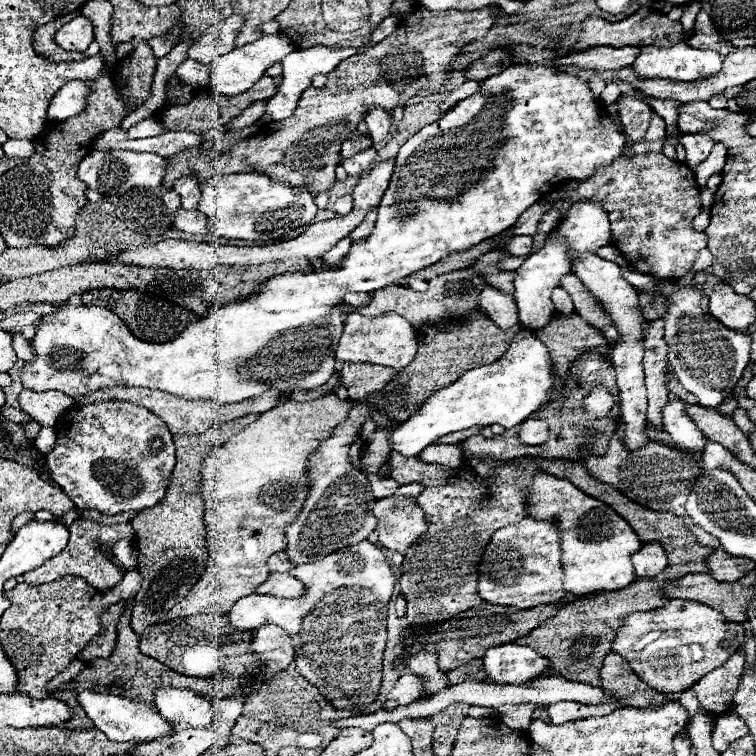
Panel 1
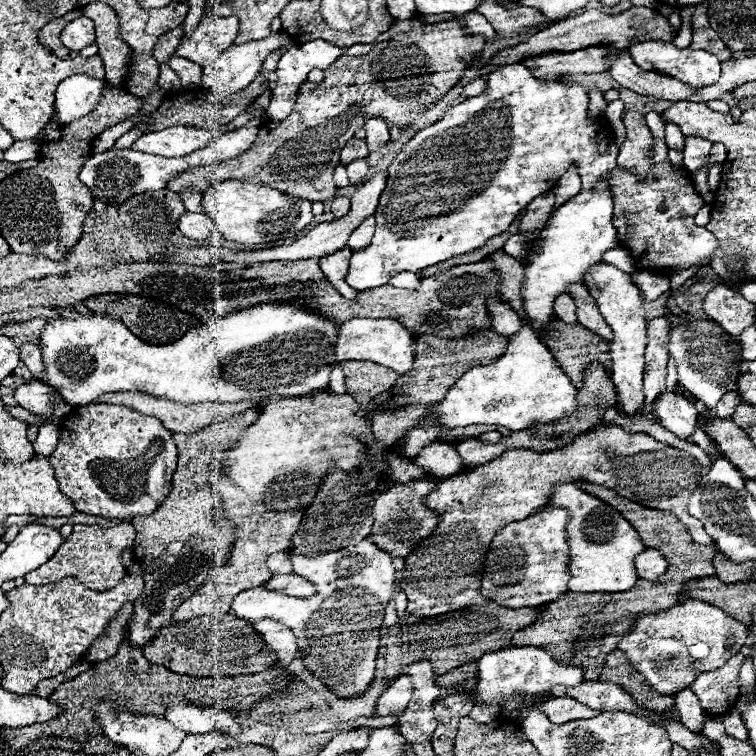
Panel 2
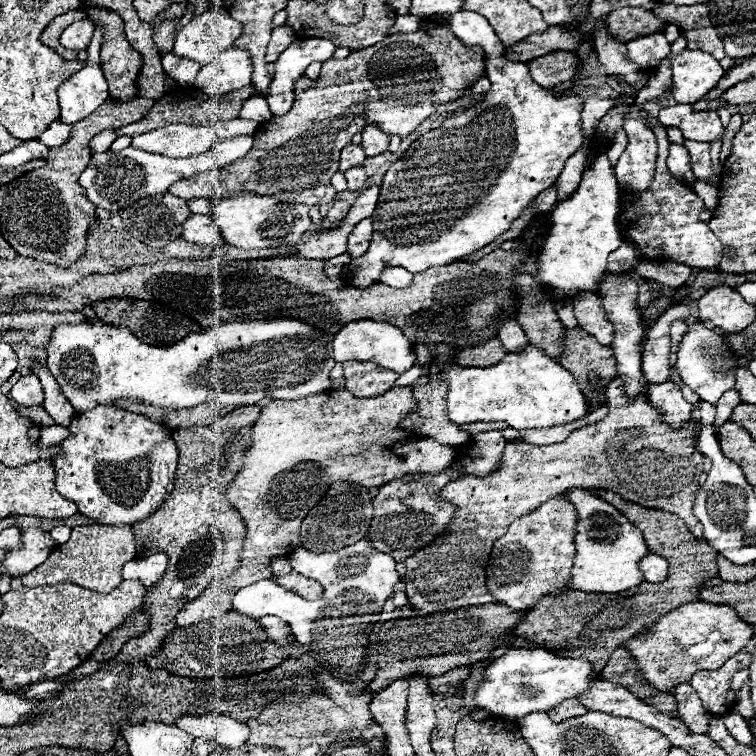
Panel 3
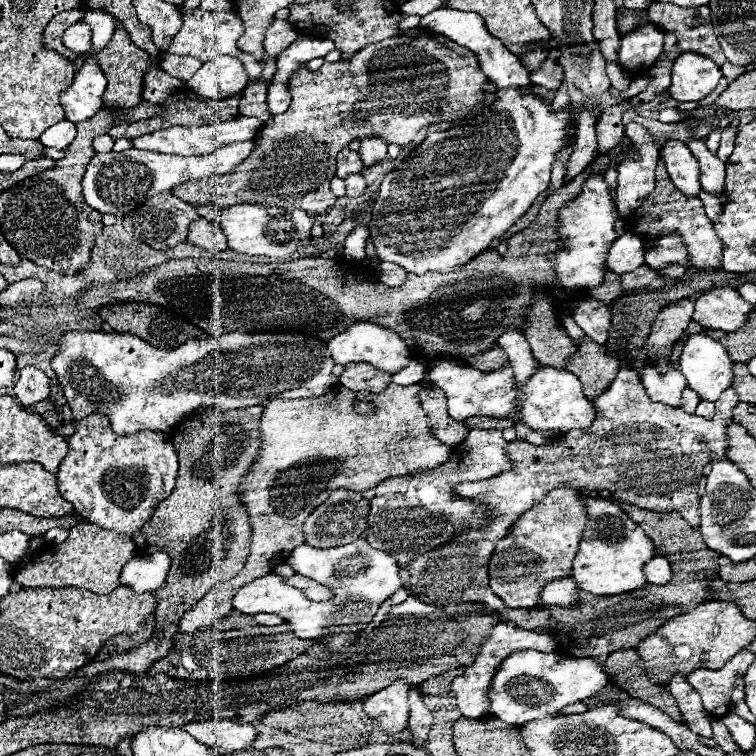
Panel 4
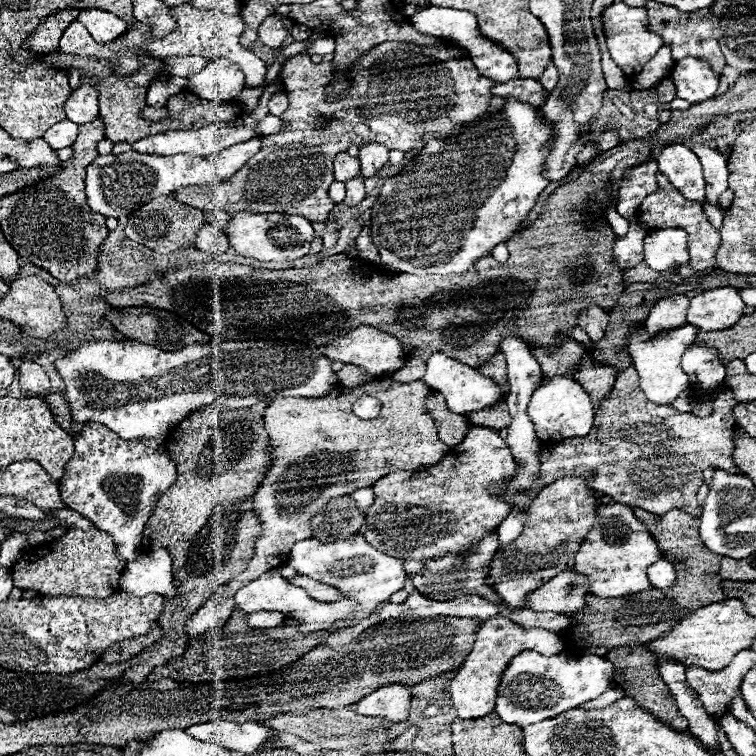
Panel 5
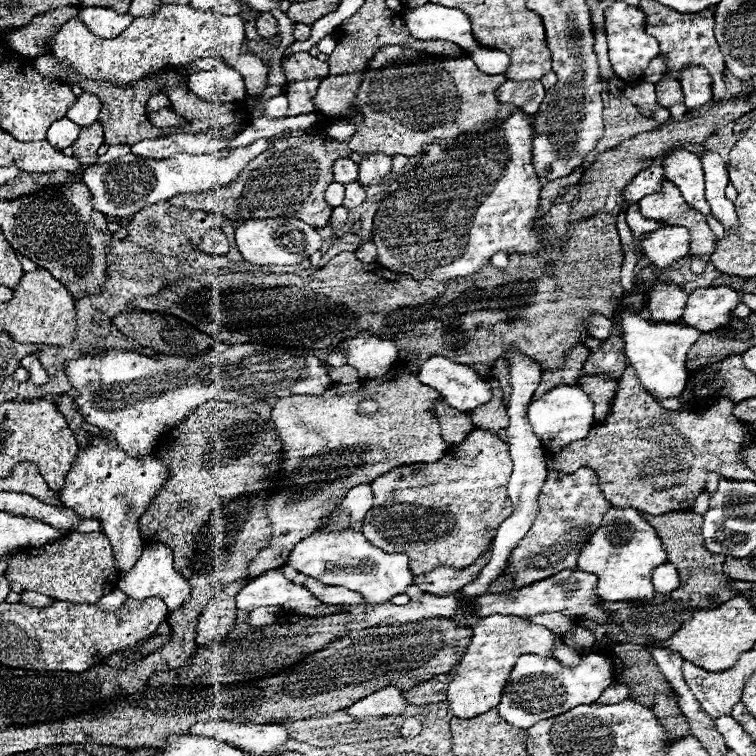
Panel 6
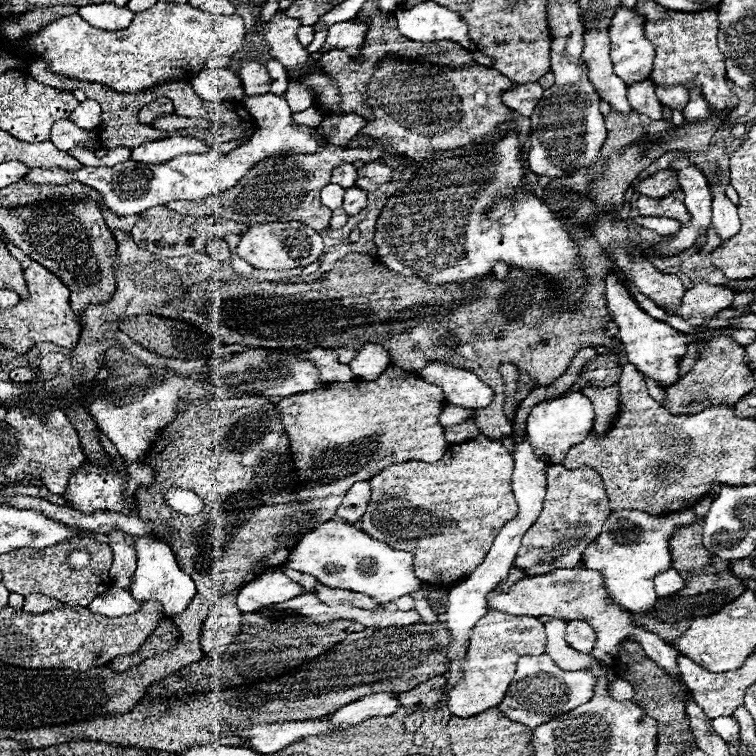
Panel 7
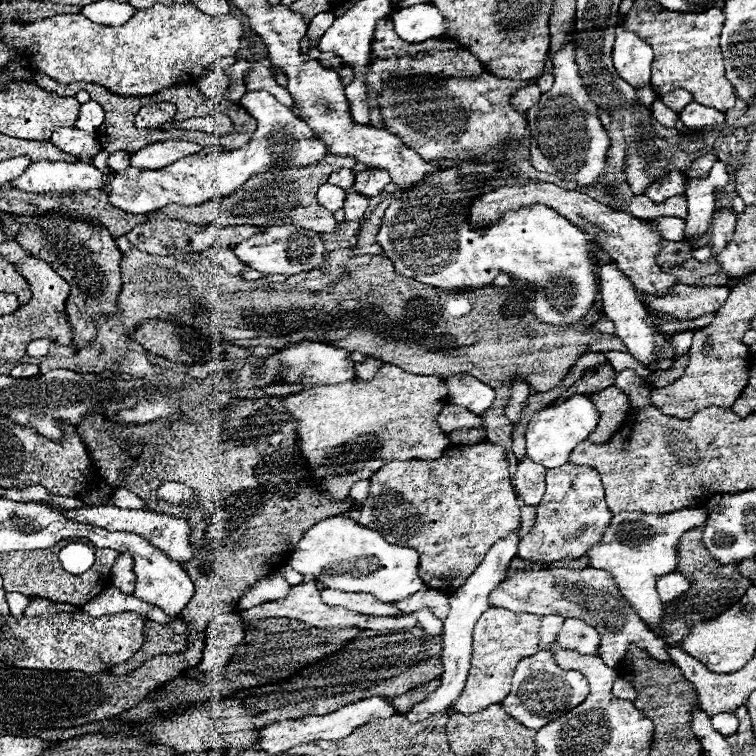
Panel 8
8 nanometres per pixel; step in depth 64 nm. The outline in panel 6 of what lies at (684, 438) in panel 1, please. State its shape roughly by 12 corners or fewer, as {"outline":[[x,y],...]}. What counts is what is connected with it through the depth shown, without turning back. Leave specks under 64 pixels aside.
{"outline":[[622,312],[626,356],[656,400],[680,396],[700,330]]}

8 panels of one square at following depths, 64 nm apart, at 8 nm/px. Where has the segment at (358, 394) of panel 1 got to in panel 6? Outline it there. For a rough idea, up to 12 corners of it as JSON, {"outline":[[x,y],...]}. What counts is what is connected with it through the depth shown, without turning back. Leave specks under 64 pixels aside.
{"outline":[[352,366],[330,368],[328,374],[336,384],[358,382],[358,370]]}

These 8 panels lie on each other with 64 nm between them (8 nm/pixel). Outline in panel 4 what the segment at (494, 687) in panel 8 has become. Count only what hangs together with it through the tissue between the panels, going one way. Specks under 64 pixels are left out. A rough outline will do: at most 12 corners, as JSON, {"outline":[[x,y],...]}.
{"outline":[[512,622],[492,628],[452,692],[466,718],[490,714],[486,688],[520,650],[556,652],[548,634]]}

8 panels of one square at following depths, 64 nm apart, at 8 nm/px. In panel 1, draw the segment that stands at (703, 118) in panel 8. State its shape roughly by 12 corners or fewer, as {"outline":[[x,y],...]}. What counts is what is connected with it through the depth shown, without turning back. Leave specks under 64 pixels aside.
{"outline":[[686,44],[640,47],[640,78],[688,82],[720,71],[724,58]]}

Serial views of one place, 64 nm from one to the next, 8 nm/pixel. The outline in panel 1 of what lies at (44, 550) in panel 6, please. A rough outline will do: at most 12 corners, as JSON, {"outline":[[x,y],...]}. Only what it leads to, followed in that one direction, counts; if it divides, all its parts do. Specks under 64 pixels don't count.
{"outline":[[78,518],[68,546],[38,570],[32,586],[74,574],[106,590],[122,572],[98,548],[134,534],[130,522],[104,526]]}

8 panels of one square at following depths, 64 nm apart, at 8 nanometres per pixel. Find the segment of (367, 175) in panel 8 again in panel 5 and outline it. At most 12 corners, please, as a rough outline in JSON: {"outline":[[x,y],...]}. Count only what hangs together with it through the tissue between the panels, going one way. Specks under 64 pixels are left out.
{"outline":[[364,144],[358,158],[360,176],[374,176],[388,164],[388,148]]}

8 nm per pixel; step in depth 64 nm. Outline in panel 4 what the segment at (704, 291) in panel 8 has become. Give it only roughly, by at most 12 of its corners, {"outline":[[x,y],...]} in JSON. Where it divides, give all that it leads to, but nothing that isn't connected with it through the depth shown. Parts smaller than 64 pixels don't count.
{"outline":[[734,288],[702,294],[692,318],[706,330],[738,330],[752,304]]}

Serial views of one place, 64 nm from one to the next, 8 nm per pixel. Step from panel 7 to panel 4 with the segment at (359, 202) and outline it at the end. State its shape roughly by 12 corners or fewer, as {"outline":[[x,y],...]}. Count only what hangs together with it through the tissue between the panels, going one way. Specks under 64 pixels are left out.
{"outline":[[348,174],[346,196],[358,198],[366,190],[362,174]]}

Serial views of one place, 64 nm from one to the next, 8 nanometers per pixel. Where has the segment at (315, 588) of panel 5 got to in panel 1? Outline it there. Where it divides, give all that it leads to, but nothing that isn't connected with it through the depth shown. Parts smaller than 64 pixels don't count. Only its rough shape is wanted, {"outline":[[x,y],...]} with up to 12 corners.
{"outline":[[270,574],[256,594],[302,596],[304,586],[290,574]]}

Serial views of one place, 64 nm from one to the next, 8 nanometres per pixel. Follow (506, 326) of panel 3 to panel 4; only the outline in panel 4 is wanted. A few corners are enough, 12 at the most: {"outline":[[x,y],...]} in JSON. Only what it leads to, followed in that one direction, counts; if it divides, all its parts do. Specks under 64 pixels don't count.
{"outline":[[520,330],[500,334],[498,344],[512,362],[516,380],[534,374],[534,360]]}

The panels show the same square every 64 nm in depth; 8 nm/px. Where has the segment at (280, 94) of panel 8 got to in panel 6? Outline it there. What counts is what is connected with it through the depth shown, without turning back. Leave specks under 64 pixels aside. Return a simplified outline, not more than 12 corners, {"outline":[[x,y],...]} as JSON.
{"outline":[[162,4],[118,38],[78,18],[52,54],[86,78],[138,82],[202,56],[224,58],[246,92],[268,66],[242,54],[244,20]]}

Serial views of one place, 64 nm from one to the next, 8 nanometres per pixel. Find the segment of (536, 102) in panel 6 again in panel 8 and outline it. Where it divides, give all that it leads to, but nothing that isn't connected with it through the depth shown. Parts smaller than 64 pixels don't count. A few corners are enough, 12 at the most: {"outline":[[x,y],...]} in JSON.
{"outline":[[536,84],[512,94],[512,106],[526,114],[540,100]]}

